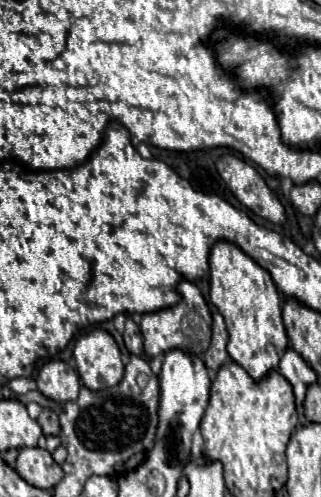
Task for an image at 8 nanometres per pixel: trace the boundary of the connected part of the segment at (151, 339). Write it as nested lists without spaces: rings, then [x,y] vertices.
[[[180,281],[176,285],[176,291],[180,295],[180,301],[174,307],[166,307],[154,313],[144,313],[140,319],[144,349],[148,357],[166,353],[170,349],[184,349],[184,352],[201,354],[210,344],[212,319],[200,289],[190,281]]]

